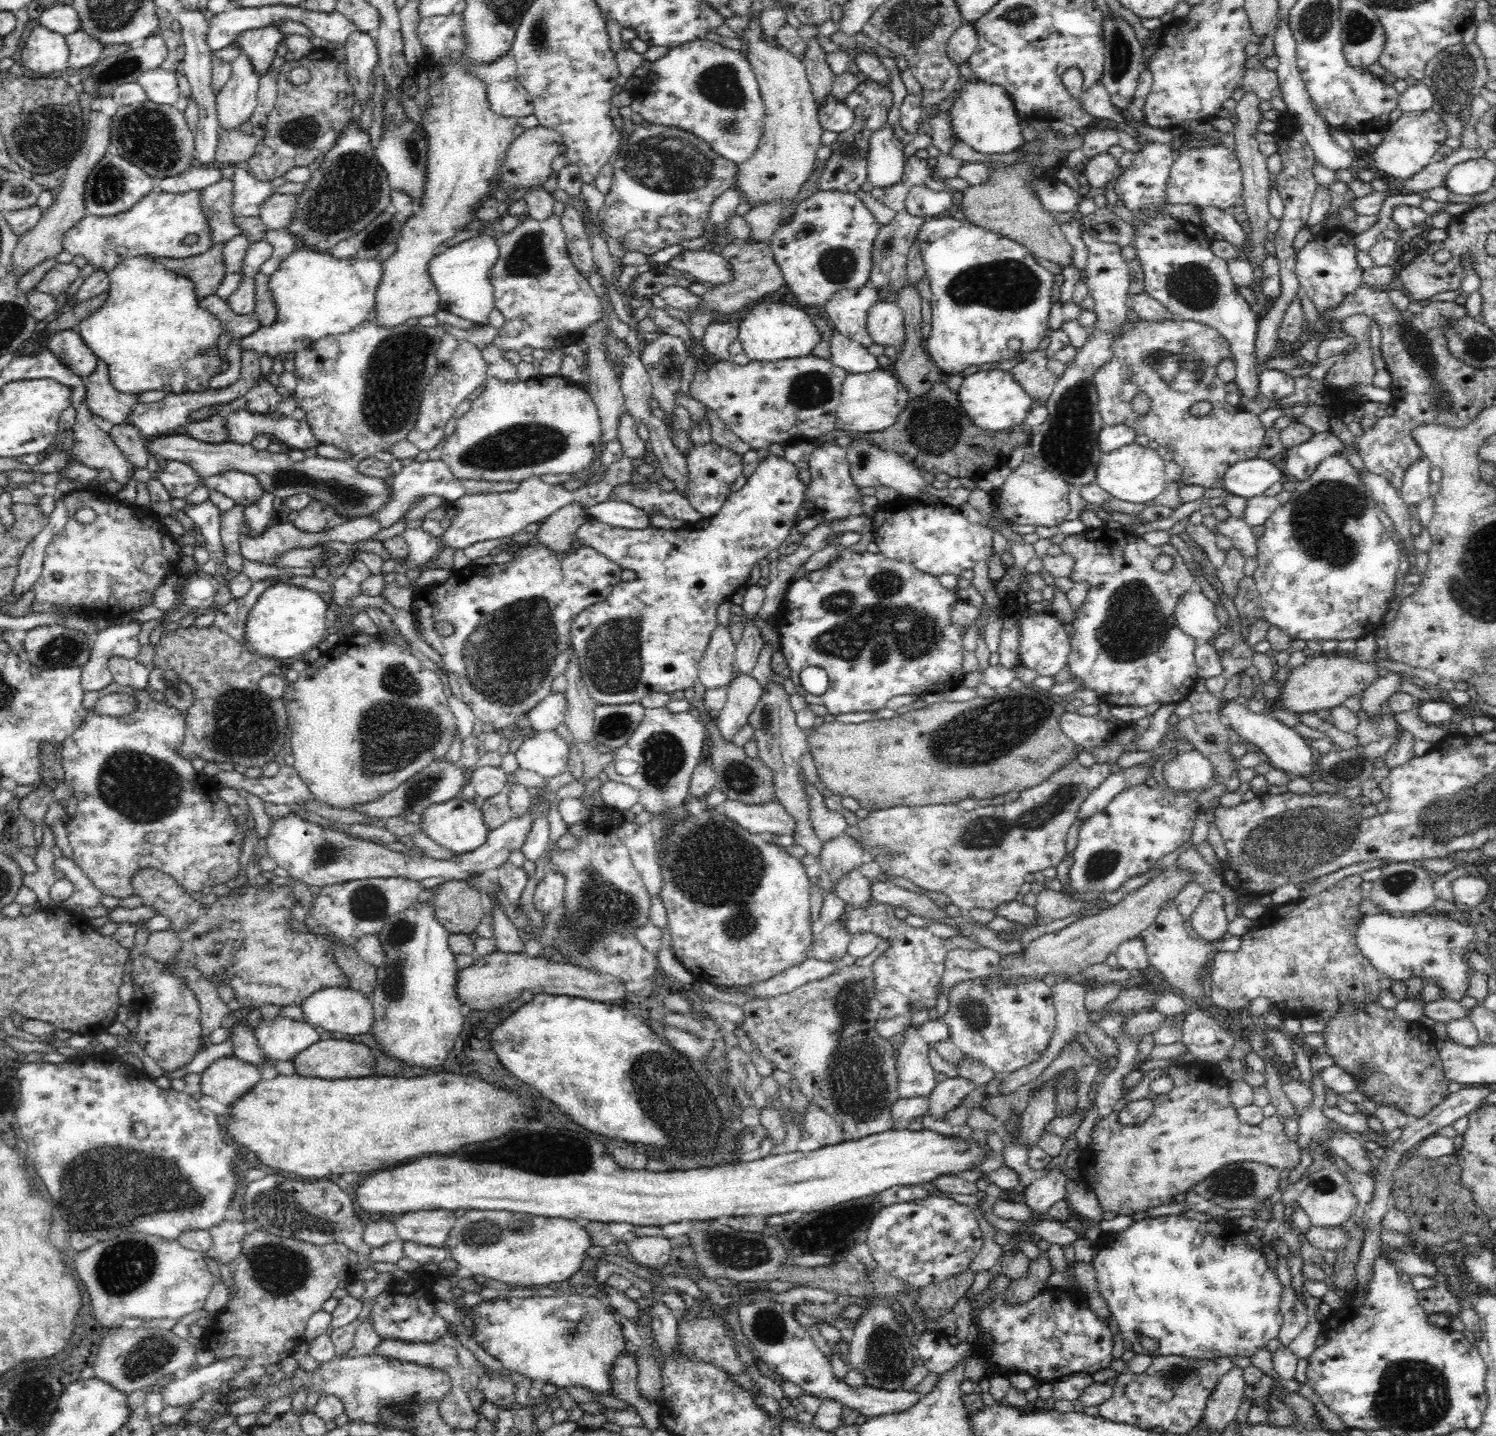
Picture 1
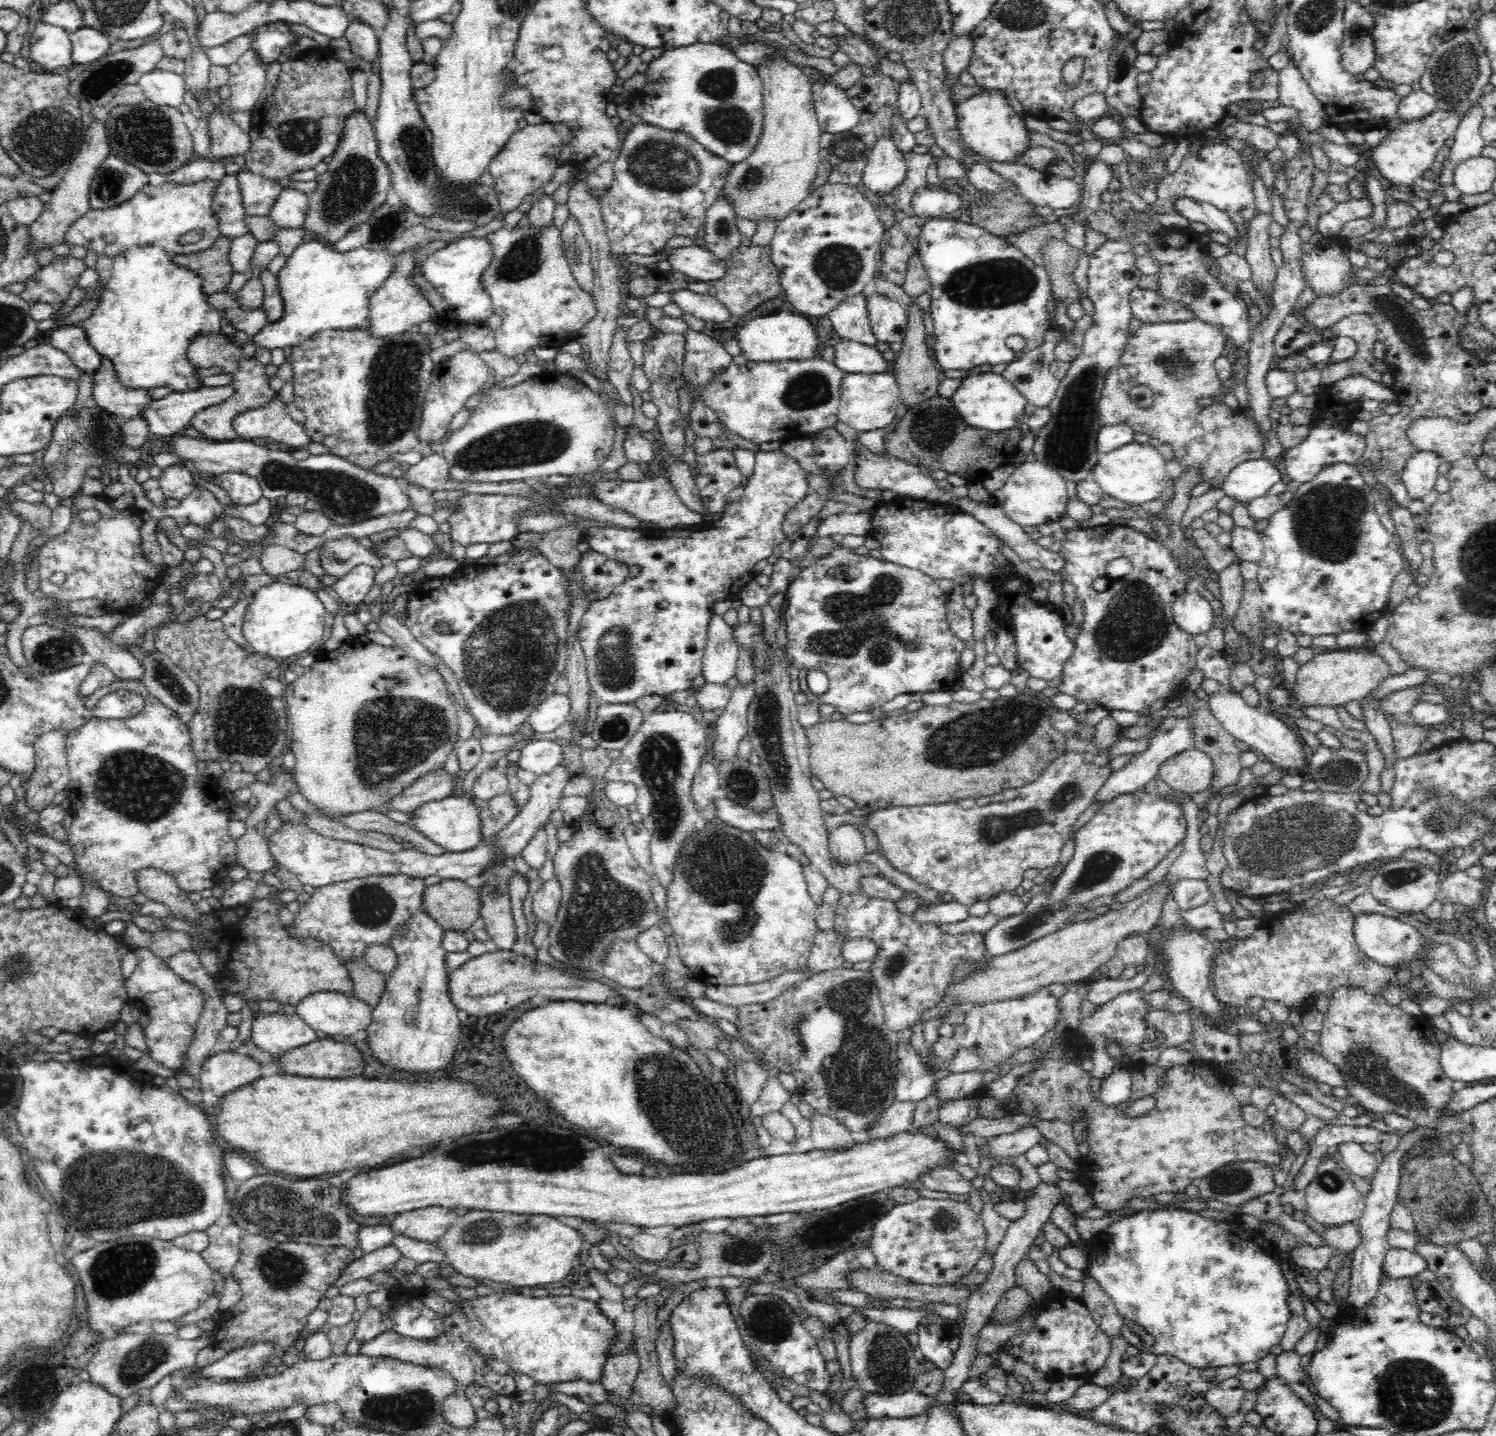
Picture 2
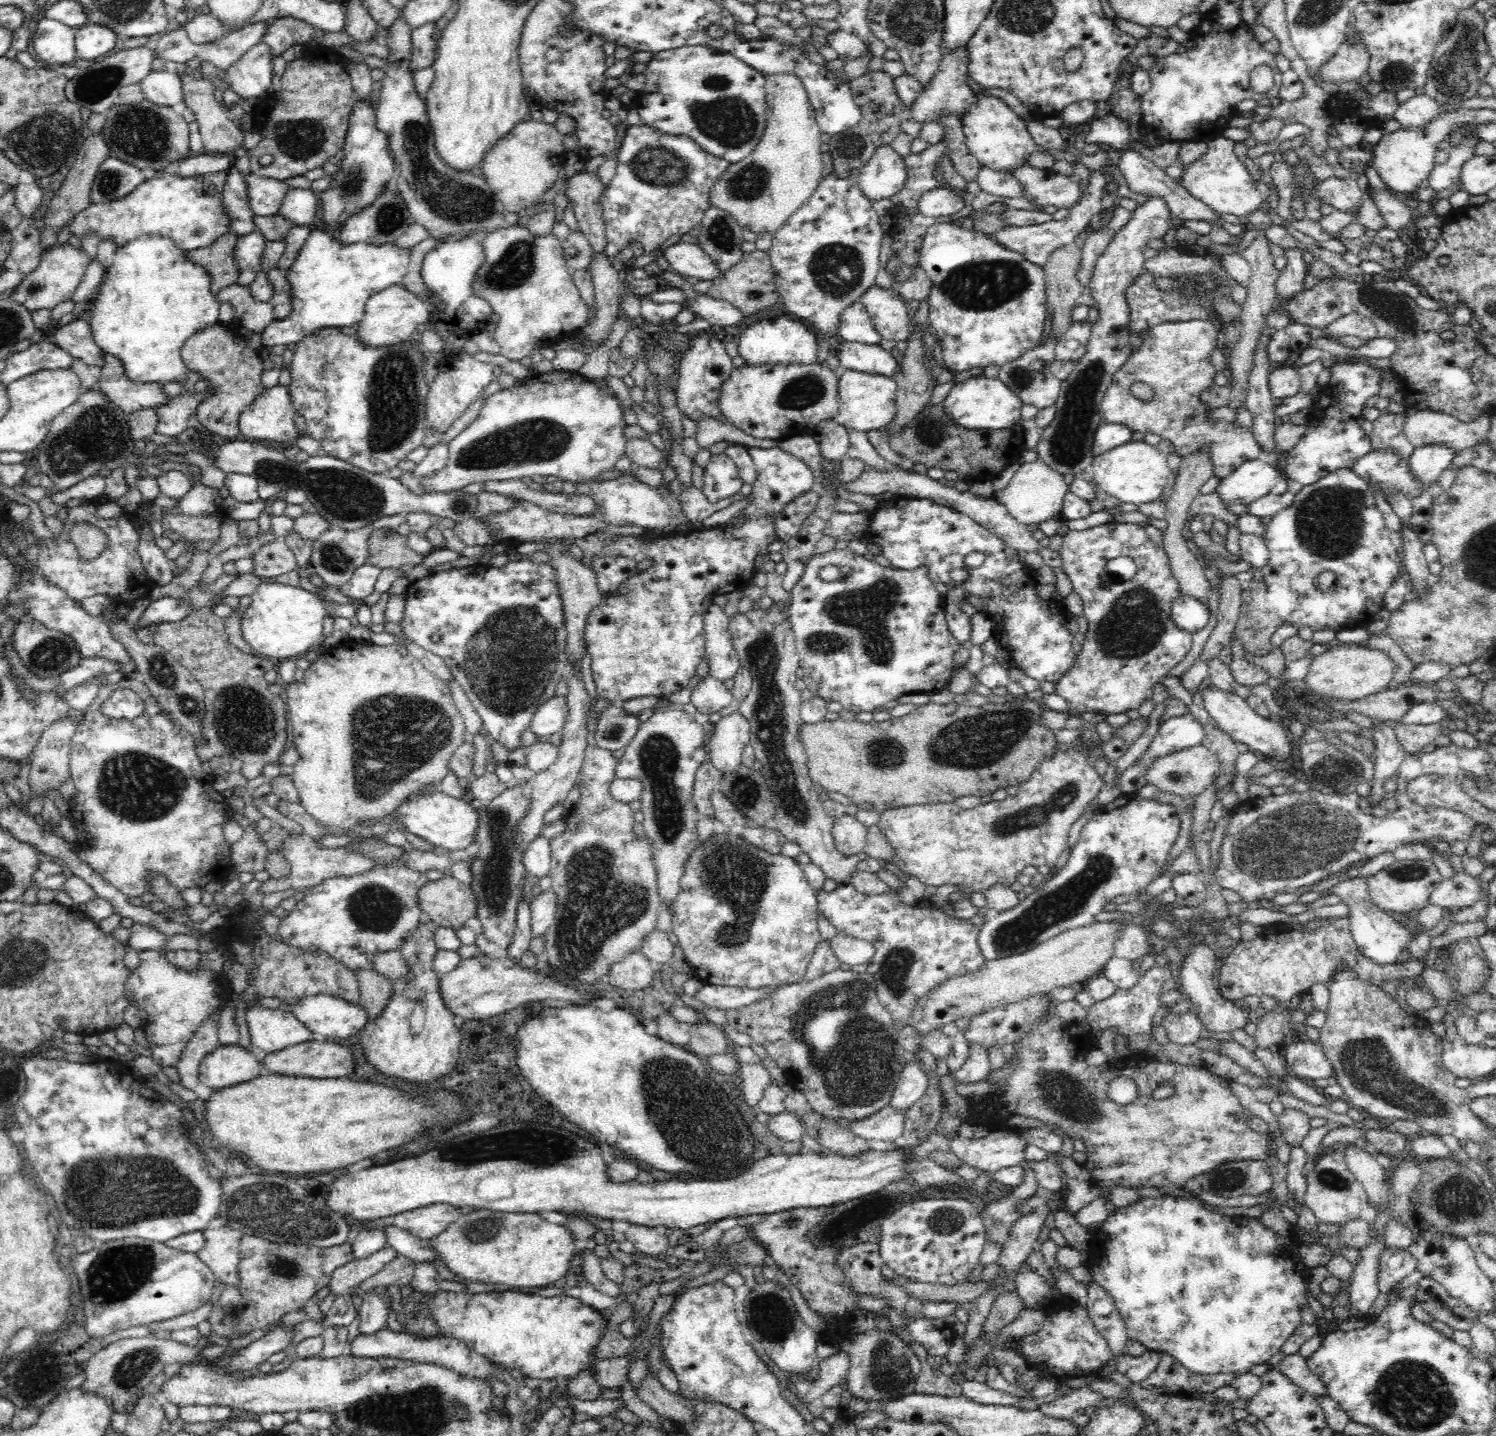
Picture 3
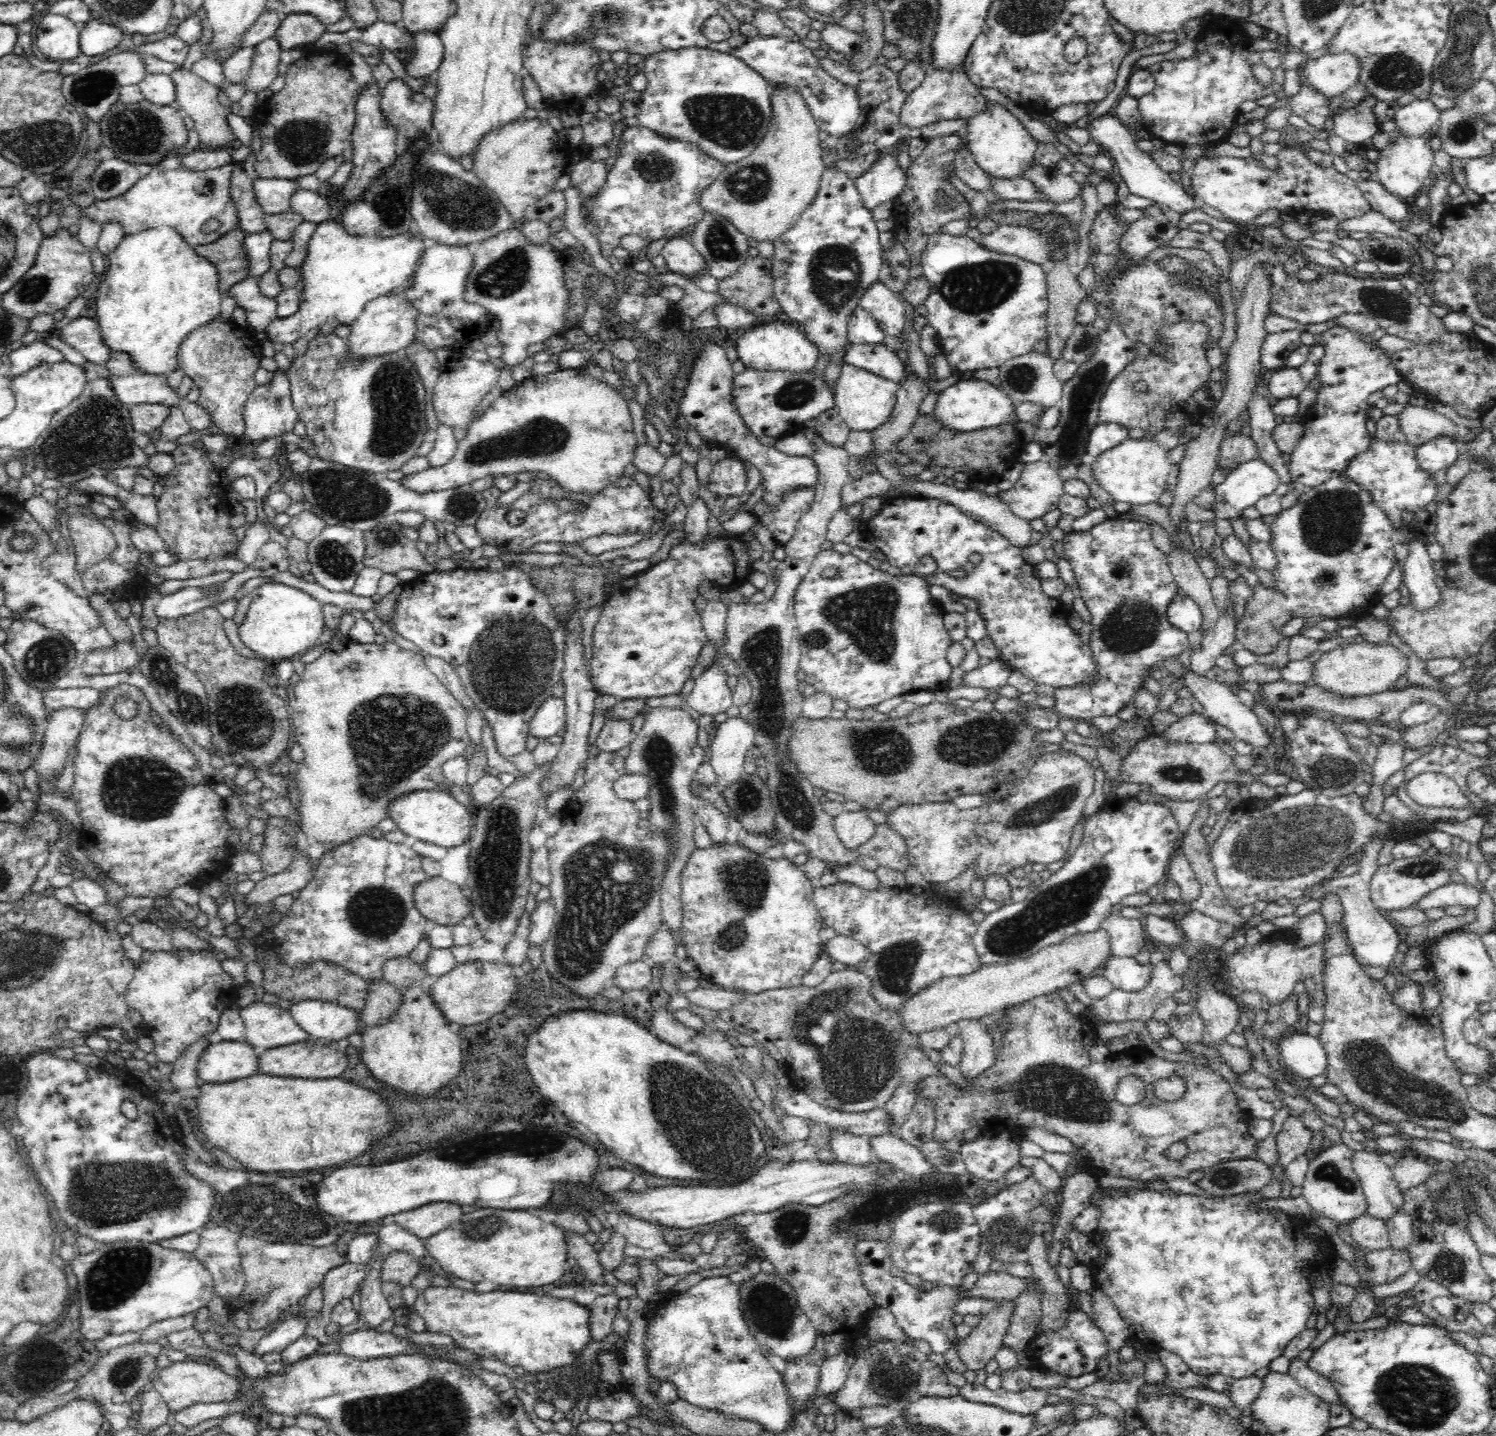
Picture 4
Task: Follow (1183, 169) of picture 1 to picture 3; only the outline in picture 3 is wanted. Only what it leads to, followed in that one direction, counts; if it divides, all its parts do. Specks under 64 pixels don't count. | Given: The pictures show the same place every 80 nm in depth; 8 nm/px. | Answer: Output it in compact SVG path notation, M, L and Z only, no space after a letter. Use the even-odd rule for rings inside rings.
M1223 136L1210 139L1207 142L1208 152L1184 168L1178 183L1219 214L1234 214L1245 221L1250 212L1256 212L1260 210L1261 204L1268 203L1270 194L1278 192L1278 188L1273 182L1266 184L1261 179L1256 181L1244 162L1234 153L1234 144L1234 141ZM1149 198L1131 214L1130 220L1114 235L1104 253L1096 260L1089 284L1092 297L1098 303L1099 319L1092 324L1092 334L1086 344L1084 356L1074 363L1070 376L1062 381L1061 390L1054 406L1056 416L1050 426L1043 428L1035 451L1048 467L1060 475L1089 472L1093 460L1093 440L1098 425L1102 423L1099 404L1112 382L1114 372L1132 354L1129 331L1129 306L1124 291L1144 270L1147 262L1143 256L1148 242L1166 236L1169 226L1169 208L1161 198Z

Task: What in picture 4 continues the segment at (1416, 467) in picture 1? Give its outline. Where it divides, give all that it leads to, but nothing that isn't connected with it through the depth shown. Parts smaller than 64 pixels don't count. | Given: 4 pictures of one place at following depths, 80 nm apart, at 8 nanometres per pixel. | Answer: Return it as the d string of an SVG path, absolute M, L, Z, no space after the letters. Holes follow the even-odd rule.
M1454 437L1433 438L1417 448L1417 460L1423 472L1434 474L1441 468L1448 469L1458 459L1460 444Z

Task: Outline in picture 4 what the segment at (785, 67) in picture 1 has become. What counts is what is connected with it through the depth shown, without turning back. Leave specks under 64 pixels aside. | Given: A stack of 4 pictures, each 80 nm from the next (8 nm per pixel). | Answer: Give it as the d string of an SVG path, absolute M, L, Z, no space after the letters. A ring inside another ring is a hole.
M784 86L784 88L772 88L772 94L770 94L772 102L773 116L771 126L768 127L764 138L760 141L760 144L742 160L738 160L734 163L728 163L724 170L719 174L718 180L715 180L712 184L708 185L705 191L701 192L699 198L699 205L704 209L704 212L711 212L712 214L723 216L726 220L734 225L746 238L750 240L756 240L756 242L774 242L782 232L786 232L788 228L792 228L792 224L796 221L796 218L804 212L804 208L808 208L812 204L812 200L816 198L818 190L820 190L821 176L824 172L825 166L822 156L823 148L820 147L820 138L818 132L821 130L817 127L816 121L809 112L808 106L802 101L802 97L797 92L795 86Z

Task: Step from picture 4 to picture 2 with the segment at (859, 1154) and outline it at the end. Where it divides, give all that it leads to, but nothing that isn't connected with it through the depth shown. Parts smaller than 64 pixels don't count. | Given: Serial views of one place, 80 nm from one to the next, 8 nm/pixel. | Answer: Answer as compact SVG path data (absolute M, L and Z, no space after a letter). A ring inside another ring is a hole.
M815 1113L810 1126L810 1138L816 1149L852 1148L854 1144L861 1142L860 1136L856 1136L846 1126L830 1116Z

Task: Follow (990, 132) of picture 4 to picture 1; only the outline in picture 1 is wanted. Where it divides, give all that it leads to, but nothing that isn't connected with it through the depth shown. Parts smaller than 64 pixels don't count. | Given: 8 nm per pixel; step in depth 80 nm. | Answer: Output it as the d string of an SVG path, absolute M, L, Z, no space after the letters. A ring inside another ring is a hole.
M975 78L960 82L956 87L961 93L949 112L952 128L959 140L982 154L1010 154L1024 144L1022 117L1017 113L1012 97L1004 87L986 84Z

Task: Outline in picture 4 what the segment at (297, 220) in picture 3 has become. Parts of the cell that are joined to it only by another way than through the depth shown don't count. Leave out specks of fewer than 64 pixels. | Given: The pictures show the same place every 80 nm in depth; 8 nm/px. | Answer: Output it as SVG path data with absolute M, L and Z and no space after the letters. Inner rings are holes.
M304 188L296 190L290 196L290 211L296 212L298 215L302 215L304 220L316 224L334 218L330 199L320 195L320 193Z

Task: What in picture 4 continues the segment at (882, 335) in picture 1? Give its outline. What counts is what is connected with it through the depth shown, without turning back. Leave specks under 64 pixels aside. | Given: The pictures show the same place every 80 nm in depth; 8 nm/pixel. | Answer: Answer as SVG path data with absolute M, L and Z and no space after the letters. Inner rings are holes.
M873 282L862 295L859 306L876 319L886 336L902 338L909 327L904 316L909 312L907 304L883 282Z

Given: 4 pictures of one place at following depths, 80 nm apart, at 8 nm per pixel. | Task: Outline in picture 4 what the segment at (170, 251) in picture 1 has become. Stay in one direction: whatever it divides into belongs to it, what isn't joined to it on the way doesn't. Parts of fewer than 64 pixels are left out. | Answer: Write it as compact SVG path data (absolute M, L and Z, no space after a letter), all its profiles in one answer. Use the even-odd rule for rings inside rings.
M160 162L148 175L137 180L128 192L116 198L96 200L81 209L81 214L89 216L101 226L108 221L120 223L124 236L166 225L176 229L193 248L212 244L220 236L239 228L238 211L230 195L230 180L235 167L234 163L230 163L213 169L194 171L182 164L176 169L166 169ZM212 217L220 220L220 228L212 233L202 232L204 222Z

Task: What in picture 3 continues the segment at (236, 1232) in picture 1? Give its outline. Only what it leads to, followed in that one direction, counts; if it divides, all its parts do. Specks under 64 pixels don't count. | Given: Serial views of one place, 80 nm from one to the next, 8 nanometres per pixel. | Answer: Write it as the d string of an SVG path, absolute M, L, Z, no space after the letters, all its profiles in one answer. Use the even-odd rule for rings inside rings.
M216 1223L208 1226L202 1230L205 1238L204 1246L202 1250L197 1252L199 1259L204 1261L204 1264L208 1265L208 1268L212 1269L215 1274L215 1278L218 1278L220 1282L225 1286L238 1286L238 1264L240 1262L239 1242L244 1235L244 1231L241 1228L234 1229L223 1225L222 1223Z

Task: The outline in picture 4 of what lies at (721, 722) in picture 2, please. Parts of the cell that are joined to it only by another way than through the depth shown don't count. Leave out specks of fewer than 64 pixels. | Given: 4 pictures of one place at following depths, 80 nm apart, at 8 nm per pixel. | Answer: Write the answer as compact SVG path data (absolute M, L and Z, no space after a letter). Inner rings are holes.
M730 717L720 723L714 740L708 747L708 762L715 770L715 786L723 794L728 786L740 780L744 771L744 756L754 747L755 731L743 718Z

